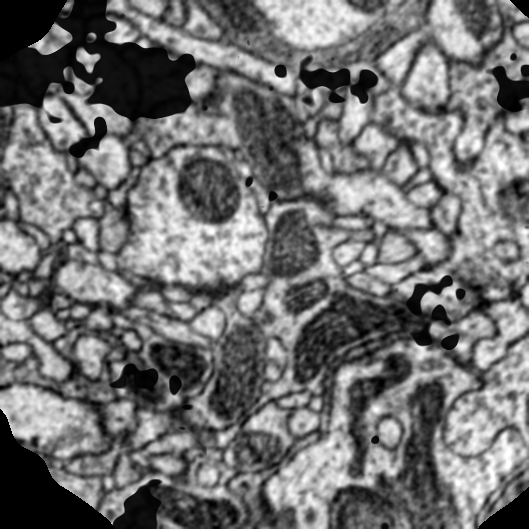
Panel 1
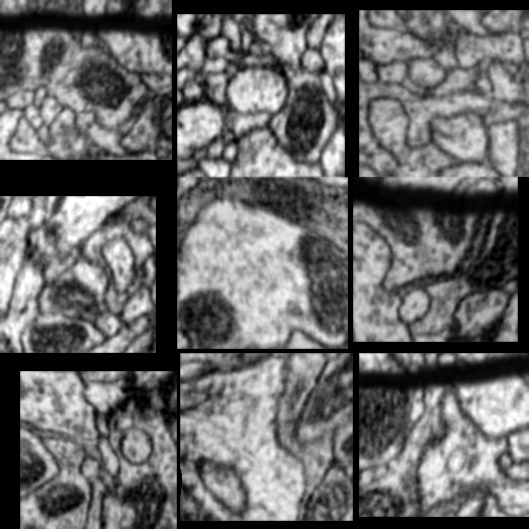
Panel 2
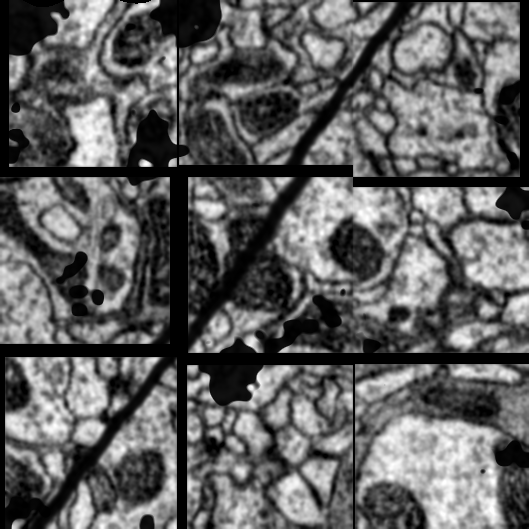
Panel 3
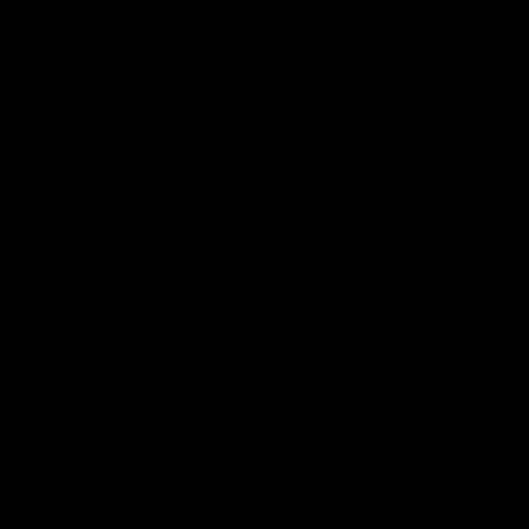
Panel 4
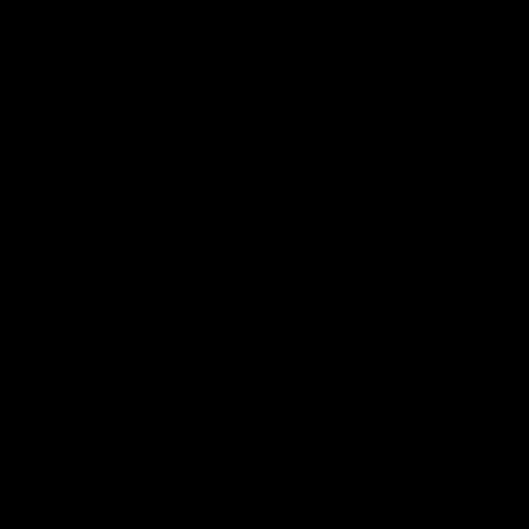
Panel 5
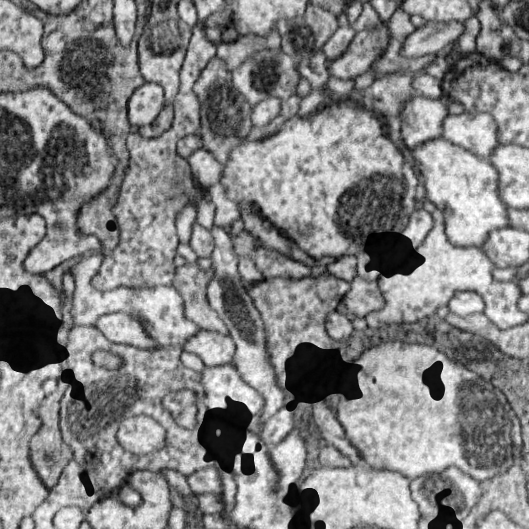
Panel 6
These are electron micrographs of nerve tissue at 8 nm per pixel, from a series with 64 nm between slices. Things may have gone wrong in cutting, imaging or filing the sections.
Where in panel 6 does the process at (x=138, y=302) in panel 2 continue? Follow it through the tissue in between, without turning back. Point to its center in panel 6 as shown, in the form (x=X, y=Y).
(x=336, y=46)

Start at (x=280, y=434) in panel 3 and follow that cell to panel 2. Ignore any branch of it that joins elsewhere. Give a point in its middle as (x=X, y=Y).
(x=152, y=509)

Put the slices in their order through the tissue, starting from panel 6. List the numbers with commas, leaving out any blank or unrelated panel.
6, 2, 1, 3

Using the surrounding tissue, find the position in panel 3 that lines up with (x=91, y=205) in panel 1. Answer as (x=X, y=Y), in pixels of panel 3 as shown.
(x=396, y=142)

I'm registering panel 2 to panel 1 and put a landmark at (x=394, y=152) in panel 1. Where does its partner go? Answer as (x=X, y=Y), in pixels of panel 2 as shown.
(x=448, y=80)

